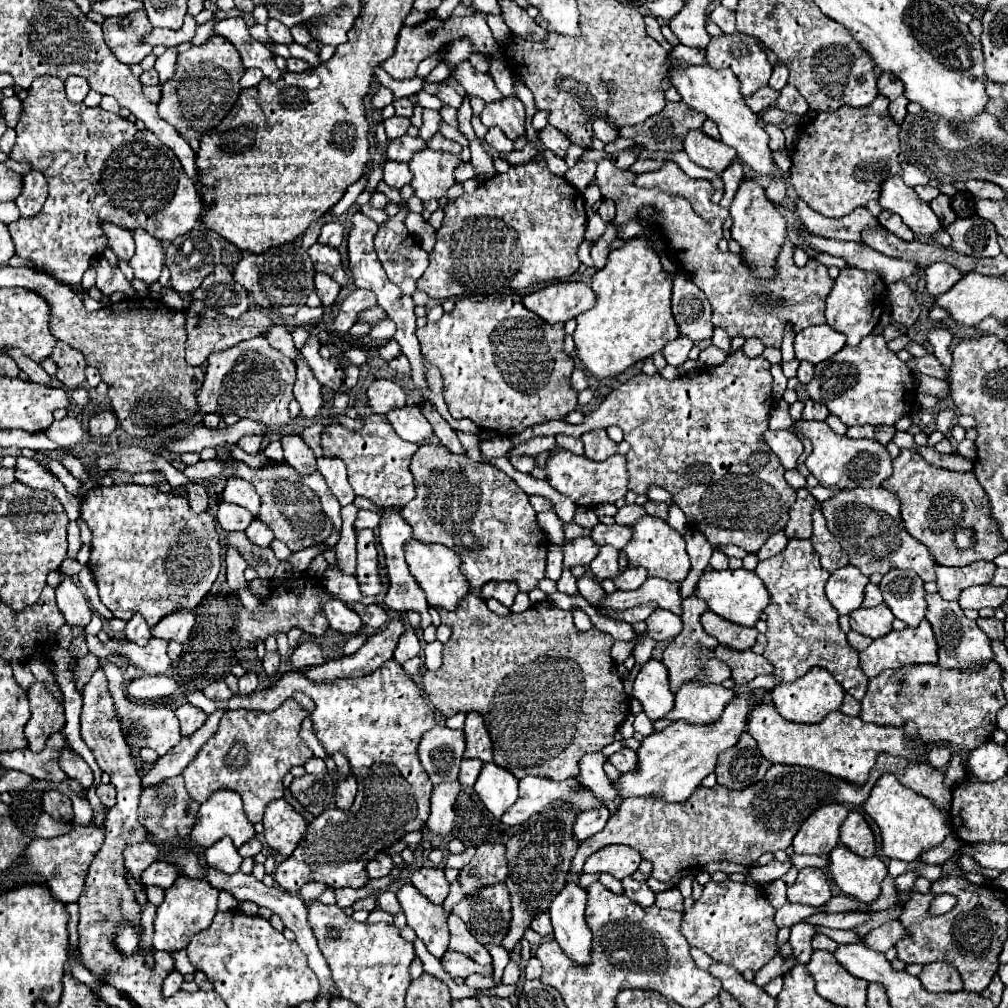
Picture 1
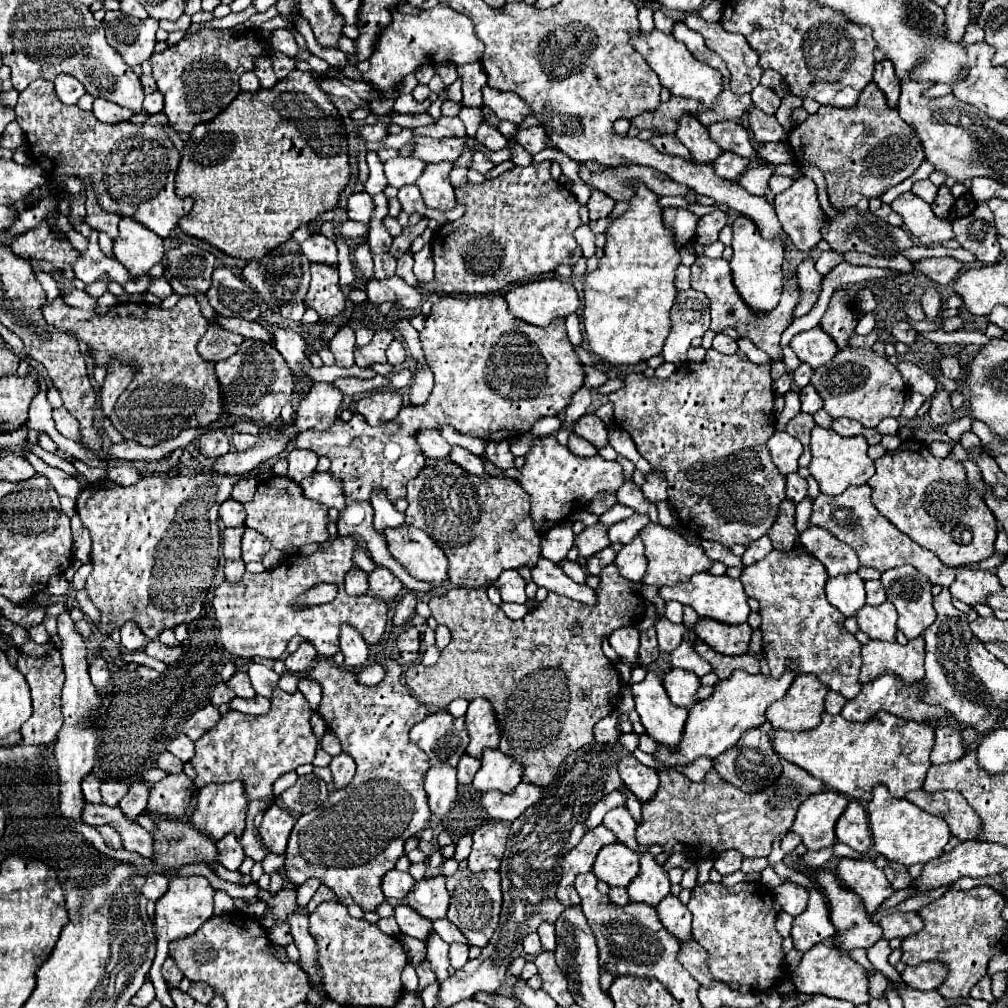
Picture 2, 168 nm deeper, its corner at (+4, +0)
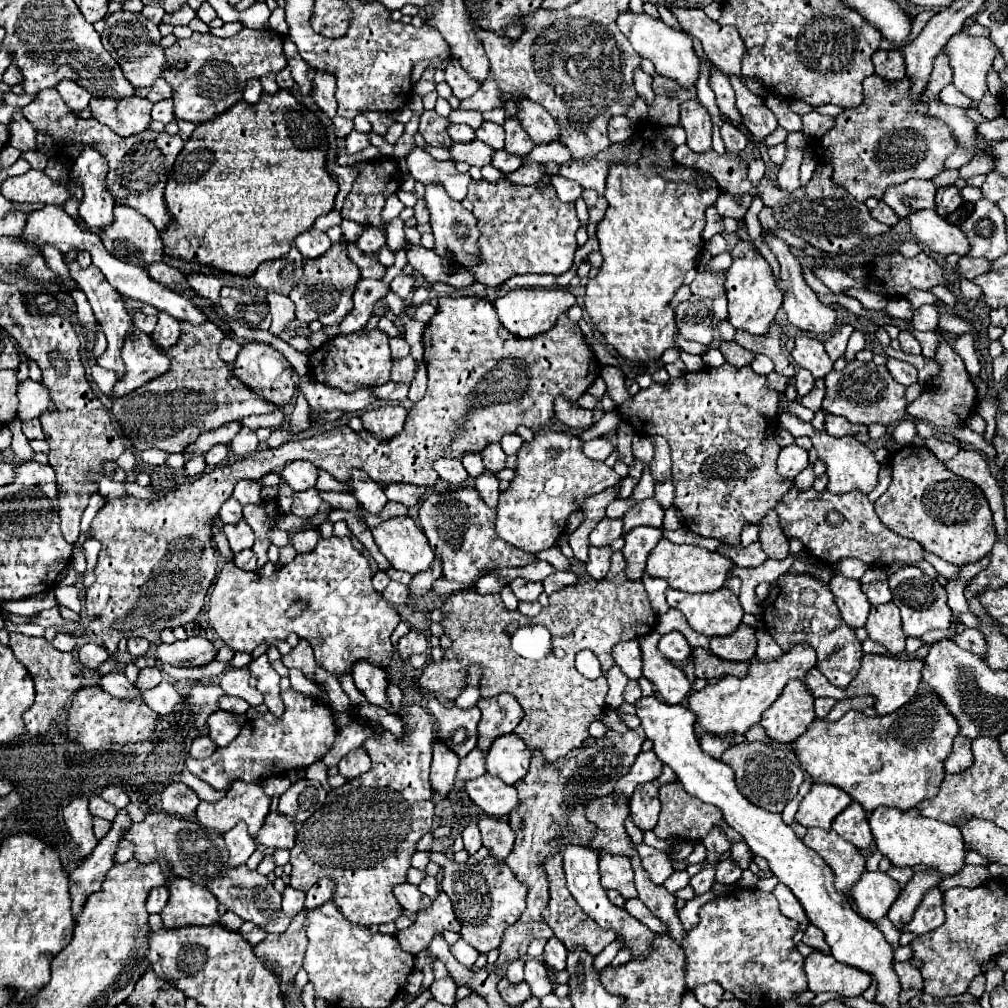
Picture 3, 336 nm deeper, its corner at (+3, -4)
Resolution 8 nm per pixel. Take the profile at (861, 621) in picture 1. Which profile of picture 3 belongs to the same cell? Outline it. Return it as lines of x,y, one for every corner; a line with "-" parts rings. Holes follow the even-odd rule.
894,602
872,606
866,620
866,630
870,634
870,640
882,644
890,654
904,652
906,636
900,626
902,626
900,610

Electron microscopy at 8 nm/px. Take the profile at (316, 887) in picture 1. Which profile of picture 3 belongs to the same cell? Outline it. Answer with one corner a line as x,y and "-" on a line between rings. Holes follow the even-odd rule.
330,878
318,880
310,890
306,890
306,908
318,908
320,904
332,900
334,894
334,882

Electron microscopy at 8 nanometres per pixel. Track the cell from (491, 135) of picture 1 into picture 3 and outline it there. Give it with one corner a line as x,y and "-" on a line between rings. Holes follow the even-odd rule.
482,122
482,126
476,130
476,138
494,150
504,148
504,128
494,122

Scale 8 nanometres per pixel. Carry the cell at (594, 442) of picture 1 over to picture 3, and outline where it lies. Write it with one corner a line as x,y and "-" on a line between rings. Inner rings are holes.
556,398
554,402
554,410
556,410
556,418
560,422
564,422
570,428
576,430
588,430
594,426
592,420
592,410
584,410
574,402
568,402
566,398

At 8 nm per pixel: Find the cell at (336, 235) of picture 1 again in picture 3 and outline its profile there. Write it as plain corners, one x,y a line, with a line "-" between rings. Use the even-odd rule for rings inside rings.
366,226
364,232
362,232
362,236
360,236
358,242
356,242
356,246
358,246
362,252
366,252
366,254
376,252
376,250
378,250
380,246
384,246
384,244
386,244
384,234
382,234
378,228
374,228
374,226

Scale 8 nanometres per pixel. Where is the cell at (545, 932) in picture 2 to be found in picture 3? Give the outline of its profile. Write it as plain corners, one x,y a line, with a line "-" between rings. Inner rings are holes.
552,936
544,948
542,960
556,970
564,970
566,968
566,946
564,946
564,942

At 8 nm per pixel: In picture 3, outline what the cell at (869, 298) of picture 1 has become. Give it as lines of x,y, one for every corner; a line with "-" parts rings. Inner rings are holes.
842,324
826,342
824,342
824,346
826,346
826,352
828,352
828,356
832,358
832,360
836,360
836,358
840,358
842,354
844,354
844,350
846,350
846,342
848,342
848,338
850,338
850,334
852,334
852,326
850,324

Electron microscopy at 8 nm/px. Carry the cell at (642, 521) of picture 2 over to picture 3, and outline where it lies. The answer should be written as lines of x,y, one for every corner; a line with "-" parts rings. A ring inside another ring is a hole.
654,498
642,500
622,518
624,520
624,534
634,530
636,526
660,528
662,526
662,518
664,518
664,510
662,510
662,506

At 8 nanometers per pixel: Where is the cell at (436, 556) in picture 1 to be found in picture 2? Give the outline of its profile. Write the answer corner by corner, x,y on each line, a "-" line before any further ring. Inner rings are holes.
401,524
399,528
387,528
385,540
389,546
389,552
397,562
405,566
405,570
435,588
443,586
447,582
447,560
445,554
439,550
439,546
429,538
425,532

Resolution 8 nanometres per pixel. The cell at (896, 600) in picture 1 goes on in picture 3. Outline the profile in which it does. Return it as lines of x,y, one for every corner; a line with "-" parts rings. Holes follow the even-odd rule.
904,566
896,570
888,578
890,590
892,590
892,602
900,608
902,612
902,630
906,636
922,638
930,630
944,630
950,626
952,614
946,604
946,590
940,586
938,580
928,578
918,566

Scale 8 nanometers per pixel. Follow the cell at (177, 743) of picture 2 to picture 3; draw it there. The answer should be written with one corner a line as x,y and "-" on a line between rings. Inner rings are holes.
198,736
198,738
192,742
190,754
194,754
194,758
206,758
206,756
210,756
214,750
216,750
216,746
212,744
212,740
210,740
208,736

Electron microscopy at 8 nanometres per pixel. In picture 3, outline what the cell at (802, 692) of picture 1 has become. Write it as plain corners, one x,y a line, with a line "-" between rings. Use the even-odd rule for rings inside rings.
792,680
786,684
780,698
762,714
760,726
770,738
790,744
800,738
816,718
814,700
802,680

